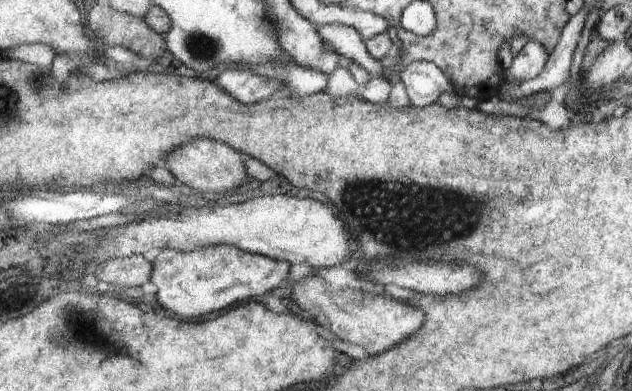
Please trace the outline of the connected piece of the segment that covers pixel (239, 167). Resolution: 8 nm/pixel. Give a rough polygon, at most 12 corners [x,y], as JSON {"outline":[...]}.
{"outline":[[197,138],[162,164],[193,193],[252,182],[229,144]]}

